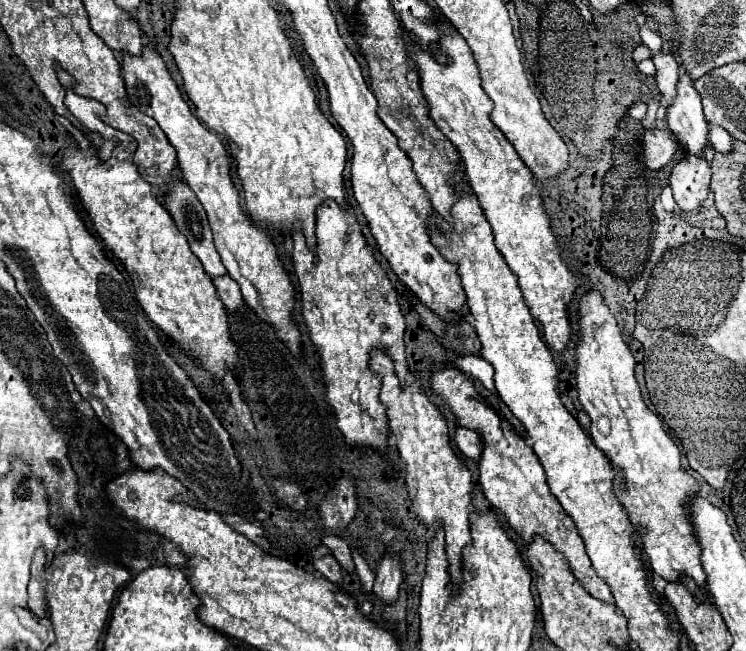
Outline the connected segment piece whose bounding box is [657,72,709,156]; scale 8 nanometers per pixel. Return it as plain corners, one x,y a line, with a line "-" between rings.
683,72
679,78
675,100
671,102
667,112
661,106
657,110
657,118
667,120
669,128
675,132
675,136
679,138
679,142
689,154
703,156
703,148
709,142
707,124
705,124
705,116
701,108
701,96
693,88
693,80
687,72

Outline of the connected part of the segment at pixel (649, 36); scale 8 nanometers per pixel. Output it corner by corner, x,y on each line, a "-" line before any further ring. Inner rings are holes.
641,26
641,40
643,40
643,44
647,44
651,48
653,54
659,52
663,46
663,38
657,32
653,32
649,26

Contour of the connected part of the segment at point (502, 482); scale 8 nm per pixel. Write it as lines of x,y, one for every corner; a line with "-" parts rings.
433,366
431,384
433,384
435,394
441,396
451,406
451,412
457,416
459,426
477,430
483,436
485,450
483,450
481,462
479,462
479,470
481,470
479,482
485,490
485,498
507,516
507,522
511,524
511,528
527,544
533,542
533,534
539,534
543,540
551,542
555,546
555,550
567,558
567,562
571,564
571,572
575,574
575,578
579,582
583,582
583,586
587,588
587,592
591,596
605,600
605,602
615,602
611,596
611,588
607,588
607,584
603,580
599,580
599,576
595,574
591,560
585,552
583,538
579,536
573,520
567,516
567,512
563,512
559,500
555,500
555,496
551,494
549,484
545,480
545,472
543,472
533,448
529,448
523,438
515,436
511,432
509,422
503,420
493,408
489,408
481,400
481,396
473,388
473,382
467,380
463,372
441,370
441,366

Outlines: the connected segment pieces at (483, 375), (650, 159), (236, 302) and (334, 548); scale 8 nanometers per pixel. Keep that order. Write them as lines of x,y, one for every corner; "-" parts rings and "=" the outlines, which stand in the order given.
455,356
455,364
463,372
469,372
473,378
477,378
487,390
495,392
495,386
493,386
493,366
487,360
483,360
481,356
=
653,128
645,132
643,146
645,146
647,168
661,170
671,160
671,156
677,152
677,138
673,136
673,132
=
219,276
219,278
213,278
213,284
215,284
219,298
223,300
223,304
229,312
237,312
243,306
241,290
235,280
231,280
229,276
=
334,535
324,536
322,538
322,543
332,551
332,554
335,556
343,569
348,572
355,571
350,547
344,539

